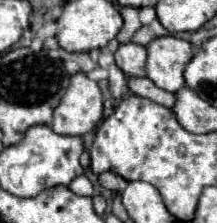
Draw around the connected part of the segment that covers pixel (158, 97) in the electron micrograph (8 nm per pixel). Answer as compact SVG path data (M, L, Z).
M128 77L128 89L134 95L146 97L158 105L168 107L168 109L172 109L176 103L176 93L168 93L168 91L156 87L148 77Z

